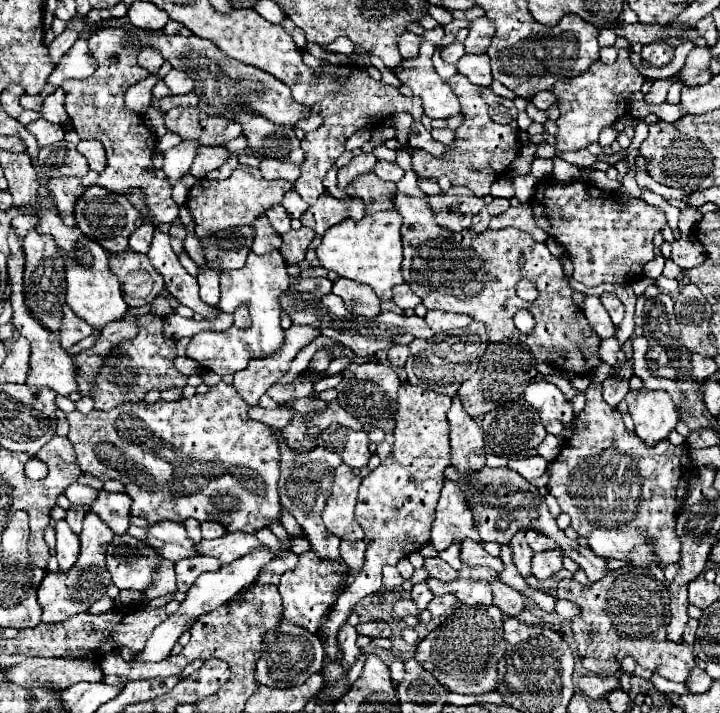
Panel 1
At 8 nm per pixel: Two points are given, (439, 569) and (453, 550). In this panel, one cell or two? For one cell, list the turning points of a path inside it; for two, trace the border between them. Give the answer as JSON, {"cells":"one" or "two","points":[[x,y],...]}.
{"cells":"two","points":[[438,556],[459,572]]}

